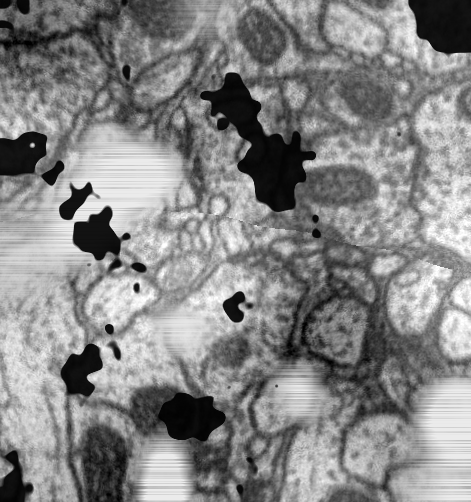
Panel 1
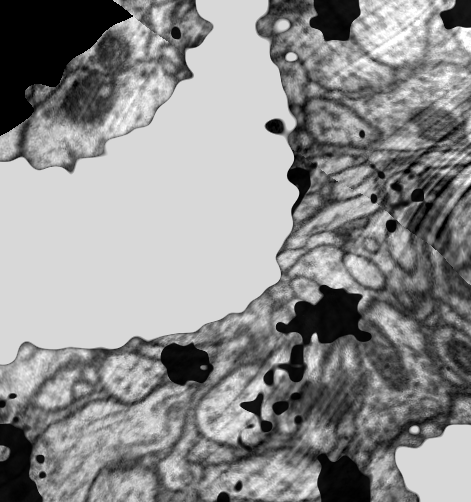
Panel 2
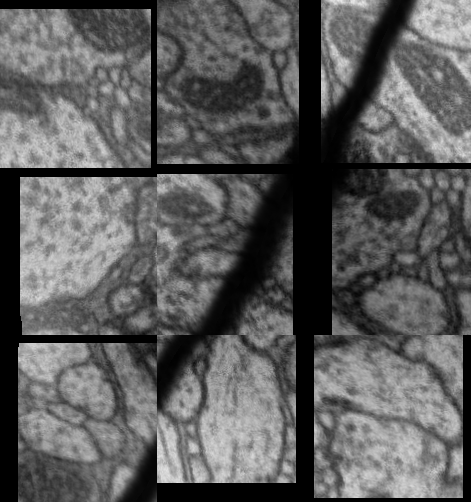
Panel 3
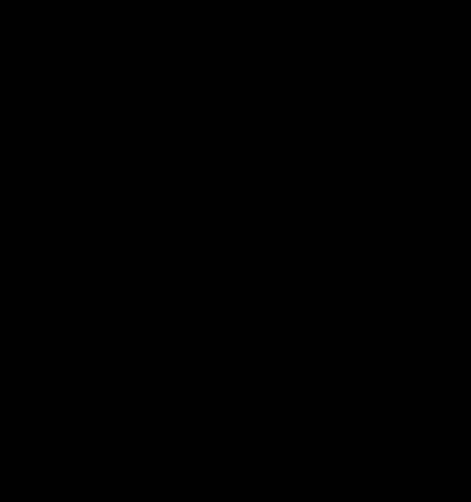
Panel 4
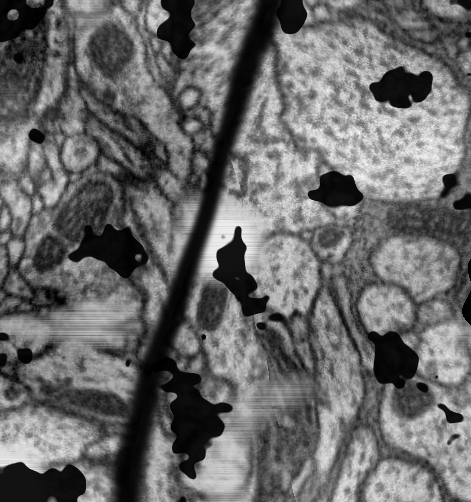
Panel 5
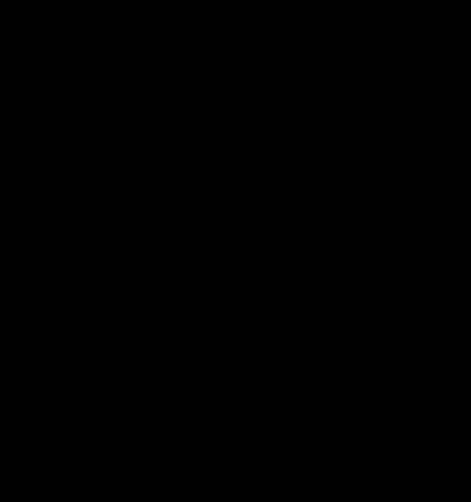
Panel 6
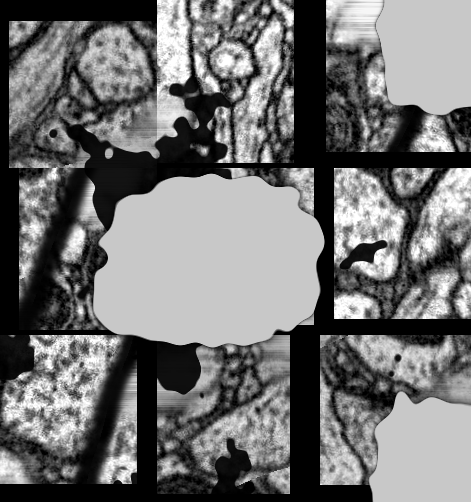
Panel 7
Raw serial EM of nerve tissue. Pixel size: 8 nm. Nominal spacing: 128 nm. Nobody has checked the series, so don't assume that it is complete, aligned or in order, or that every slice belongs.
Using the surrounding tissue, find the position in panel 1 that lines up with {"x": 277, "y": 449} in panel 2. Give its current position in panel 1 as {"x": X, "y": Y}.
{"x": 395, "y": 296}

